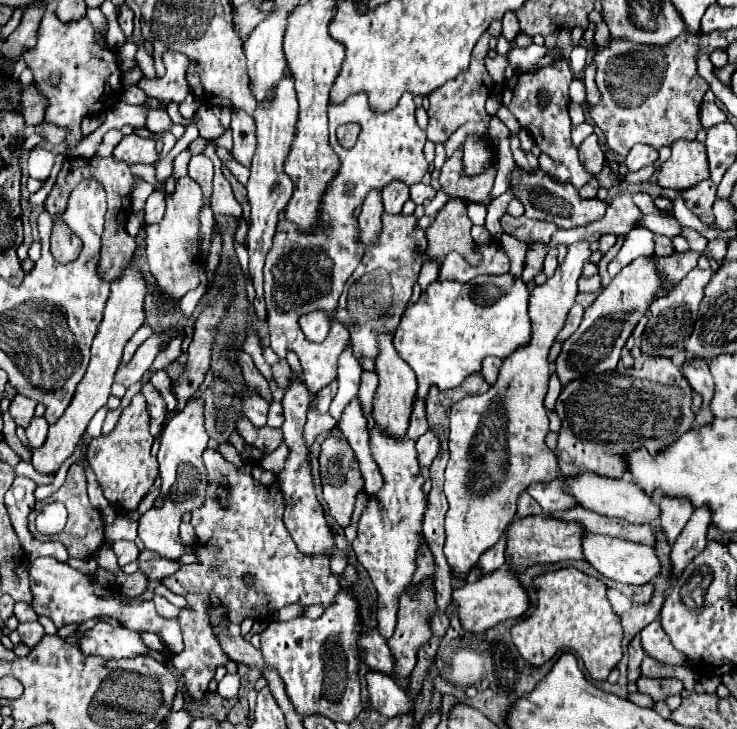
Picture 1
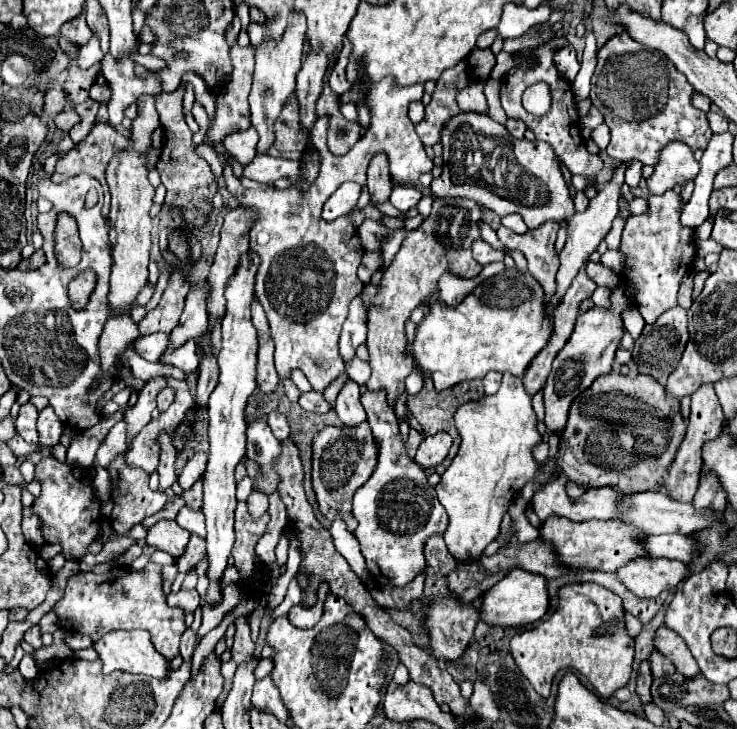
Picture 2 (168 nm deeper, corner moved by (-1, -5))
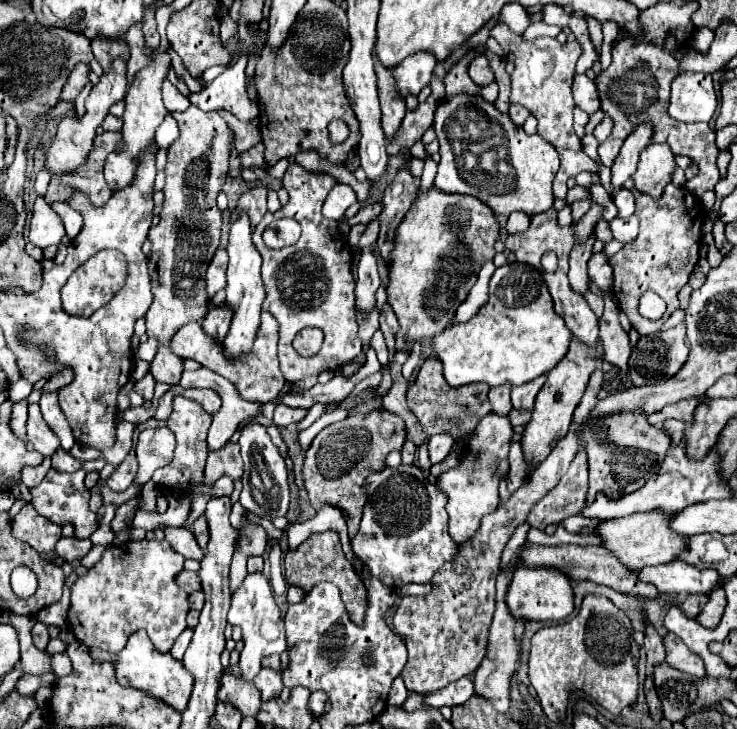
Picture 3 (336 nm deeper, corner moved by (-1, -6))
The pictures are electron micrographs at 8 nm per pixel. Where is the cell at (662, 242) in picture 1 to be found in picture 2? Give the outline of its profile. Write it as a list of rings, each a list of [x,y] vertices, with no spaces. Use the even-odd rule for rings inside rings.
[[[668,190],[664,196],[648,196],[648,212],[630,216],[638,220],[630,222],[628,218],[622,232],[622,278],[628,282],[630,290],[634,290],[634,304],[646,324],[652,324],[660,314],[676,306],[680,282],[692,270],[696,260],[694,228],[680,224],[680,212],[682,198],[674,190]]]

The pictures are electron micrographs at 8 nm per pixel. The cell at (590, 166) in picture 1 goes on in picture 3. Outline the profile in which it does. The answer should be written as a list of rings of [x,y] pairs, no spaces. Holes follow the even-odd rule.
[[[604,117],[602,123],[596,125],[596,129],[594,129],[594,137],[598,139],[598,143],[604,143],[604,139],[610,135],[610,131],[612,131],[612,119]]]

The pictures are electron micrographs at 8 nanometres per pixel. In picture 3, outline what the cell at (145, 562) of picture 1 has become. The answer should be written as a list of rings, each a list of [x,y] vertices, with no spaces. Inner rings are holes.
[[[200,515],[200,517],[194,521],[192,531],[194,531],[196,541],[200,543],[200,549],[204,551],[204,547],[206,547],[206,543],[208,543],[208,525],[206,525],[206,517],[204,517],[204,515]]]

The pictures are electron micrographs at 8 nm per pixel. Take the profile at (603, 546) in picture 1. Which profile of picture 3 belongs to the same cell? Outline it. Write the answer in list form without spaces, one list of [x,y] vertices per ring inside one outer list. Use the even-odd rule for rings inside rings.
[[[670,561],[656,567],[644,567],[636,573],[642,583],[652,583],[660,593],[708,593],[720,577],[712,569],[696,569],[684,561]]]

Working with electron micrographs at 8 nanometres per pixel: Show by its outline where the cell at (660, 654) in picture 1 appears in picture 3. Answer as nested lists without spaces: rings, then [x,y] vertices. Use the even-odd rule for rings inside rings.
[[[666,633],[664,637],[664,647],[666,647],[666,663],[670,667],[676,667],[678,671],[702,677],[704,675],[704,663],[700,661],[698,655],[694,655],[678,635]]]

